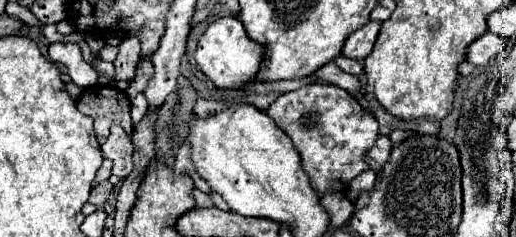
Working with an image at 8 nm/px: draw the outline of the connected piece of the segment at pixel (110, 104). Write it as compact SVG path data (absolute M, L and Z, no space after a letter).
M91 86L85 88L83 94L75 100L77 108L95 120L95 134L99 140L107 138L109 128L119 124L127 134L133 132L131 122L131 102L123 90L115 86Z

